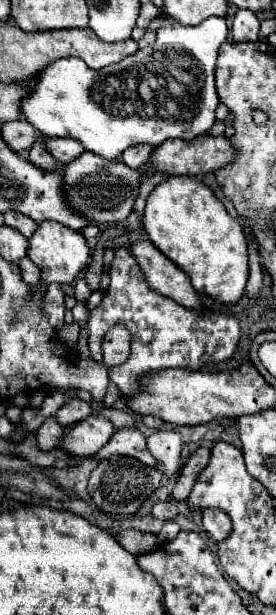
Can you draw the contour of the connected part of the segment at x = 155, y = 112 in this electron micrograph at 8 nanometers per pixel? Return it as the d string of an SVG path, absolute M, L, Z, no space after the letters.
M214 16L214 18L208 18L204 20L202 24L198 26L182 26L178 22L168 22L164 20L160 32L158 32L158 40L154 42L154 48L144 48L144 50L138 50L136 54L116 62L116 64L110 64L102 70L92 70L84 64L84 60L80 58L60 58L52 64L48 64L48 68L44 68L42 72L38 72L38 76L32 80L34 86L30 88L30 94L26 98L20 100L20 114L22 118L32 124L36 128L36 132L40 132L42 136L66 136L66 138L74 138L78 140L88 152L94 152L106 160L116 160L120 158L120 154L130 148L130 146L136 146L136 144L150 144L150 146L160 146L162 142L166 140L174 140L174 138L180 138L180 140L192 140L204 132L210 130L210 126L214 124L214 110L216 106L220 104L218 96L216 96L216 86L214 86L214 62L216 62L216 56L218 56L218 48L220 44L226 40L228 36L228 16Z

